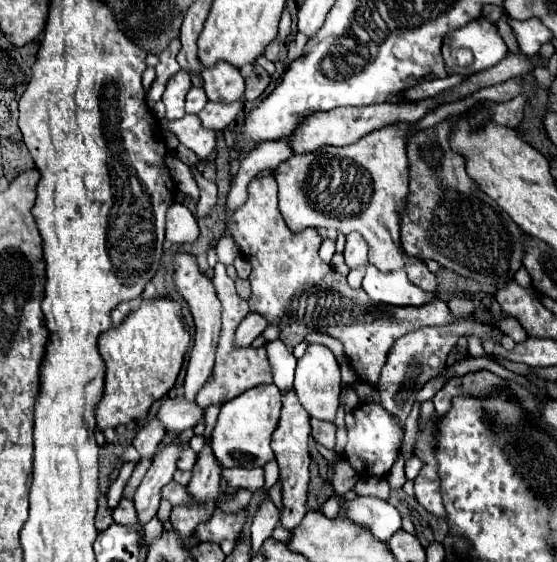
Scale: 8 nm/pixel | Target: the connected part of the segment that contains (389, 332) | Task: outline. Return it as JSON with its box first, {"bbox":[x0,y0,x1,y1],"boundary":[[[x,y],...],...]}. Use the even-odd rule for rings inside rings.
{"bbox":[230,175,478,385],"boundary":[[[272,175],[252,179],[252,183],[248,185],[246,203],[240,207],[240,211],[232,213],[234,225],[232,225],[230,233],[232,233],[234,241],[240,245],[242,255],[244,257],[248,255],[248,261],[252,265],[252,273],[248,277],[248,281],[252,285],[252,295],[248,301],[250,311],[264,315],[268,319],[268,323],[280,325],[282,327],[280,339],[286,343],[288,349],[294,349],[304,339],[306,333],[312,333],[312,331],[328,333],[328,335],[332,335],[344,343],[346,355],[350,359],[350,367],[354,369],[358,379],[372,385],[380,377],[380,371],[386,363],[388,351],[392,349],[394,341],[400,339],[402,335],[406,335],[410,331],[418,331],[422,327],[442,327],[442,325],[450,325],[450,323],[460,321],[460,319],[470,319],[470,321],[478,319],[476,313],[456,317],[450,311],[448,303],[444,303],[444,301],[432,301],[432,303],[426,303],[422,307],[386,307],[386,305],[370,303],[368,295],[362,289],[350,289],[346,283],[346,277],[342,277],[338,271],[332,269],[332,265],[324,263],[318,257],[318,247],[320,247],[322,239],[320,239],[316,229],[304,229],[304,231],[294,233],[286,227],[286,223],[278,211],[277,193],[277,182]]]}

